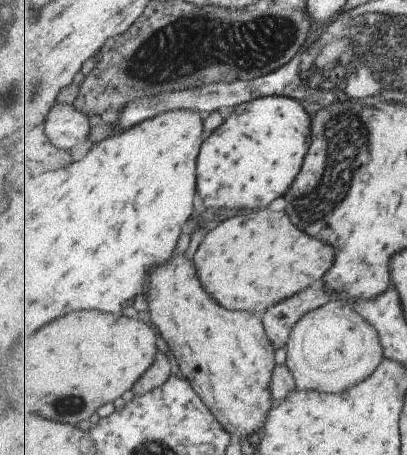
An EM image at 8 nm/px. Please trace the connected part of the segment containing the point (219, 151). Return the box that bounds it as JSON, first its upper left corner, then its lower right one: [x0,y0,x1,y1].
[197,96,313,209]

